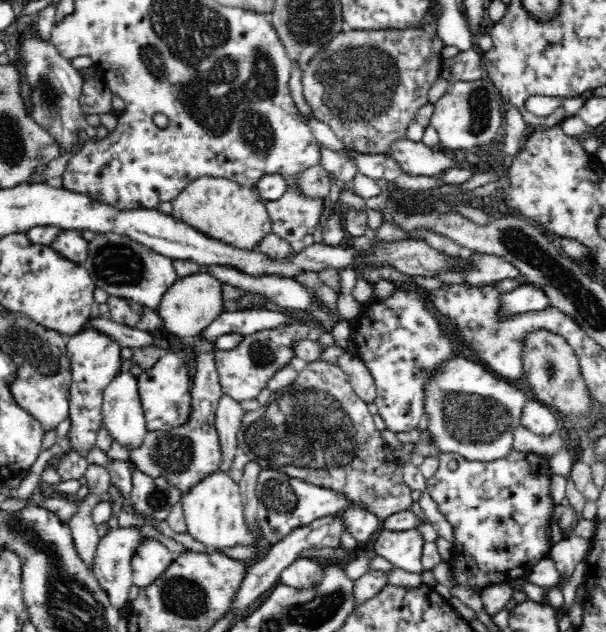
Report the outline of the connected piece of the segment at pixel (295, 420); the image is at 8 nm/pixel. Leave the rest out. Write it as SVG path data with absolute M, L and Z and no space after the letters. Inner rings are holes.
M325 361L310 362L293 384L272 393L267 405L244 414L238 445L251 462L258 462L263 469L282 470L292 478L341 492L383 521L395 512L411 509L414 500L403 479L403 467L398 464L396 452L381 437L366 405L367 402L354 393L348 375L340 367Z

